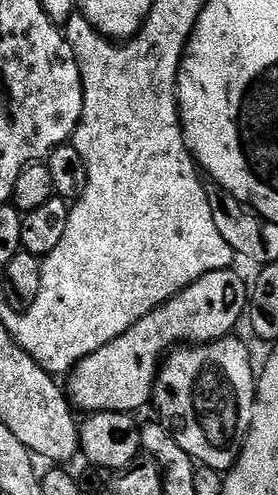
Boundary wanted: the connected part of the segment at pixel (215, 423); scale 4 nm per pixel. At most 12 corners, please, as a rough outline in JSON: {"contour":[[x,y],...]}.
{"contour":[[228,336],[168,353],[153,406],[198,465],[227,472],[255,370]]}

